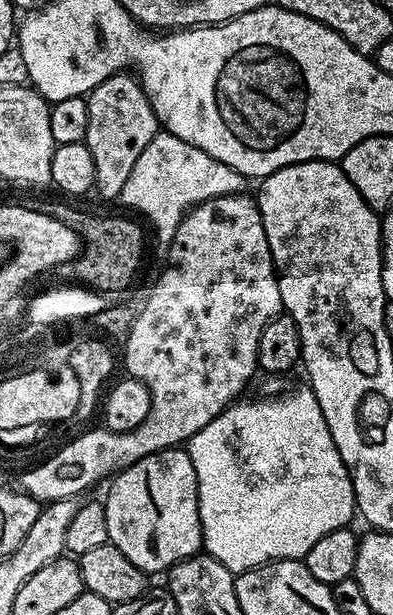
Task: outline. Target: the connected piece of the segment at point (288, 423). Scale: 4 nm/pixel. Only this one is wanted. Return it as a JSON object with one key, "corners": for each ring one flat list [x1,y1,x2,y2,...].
{"corners":[[302,387,263,398,267,400,236,402,209,426,197,430,185,445,193,470,197,470,203,548,232,574,272,560,303,560,325,534,348,527,351,515,356,515,351,475,337,454,337,446,333,446,317,398,310,387]]}

